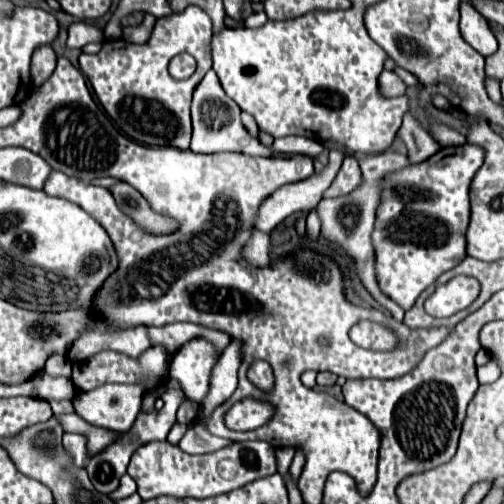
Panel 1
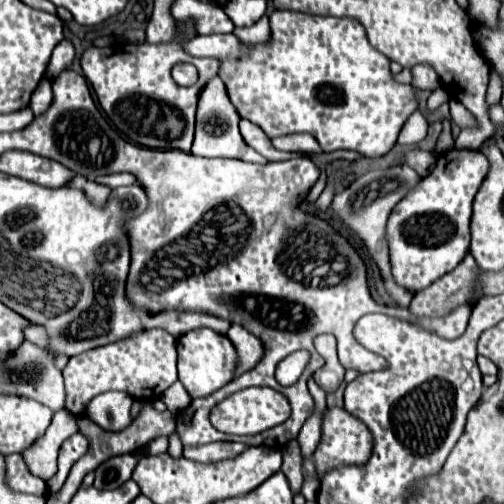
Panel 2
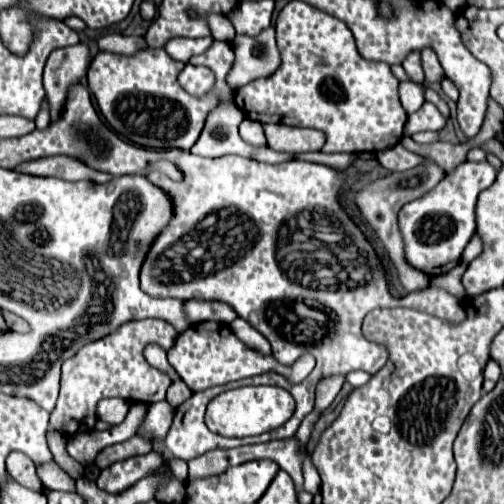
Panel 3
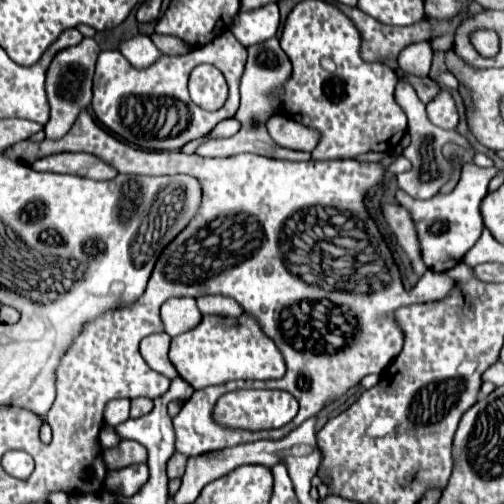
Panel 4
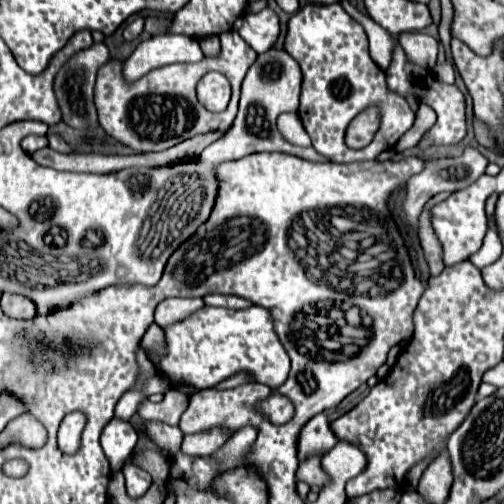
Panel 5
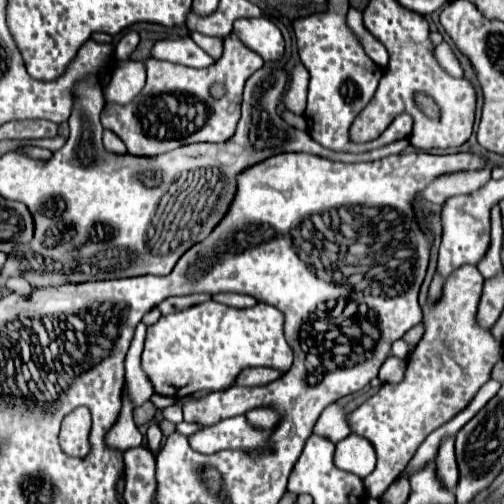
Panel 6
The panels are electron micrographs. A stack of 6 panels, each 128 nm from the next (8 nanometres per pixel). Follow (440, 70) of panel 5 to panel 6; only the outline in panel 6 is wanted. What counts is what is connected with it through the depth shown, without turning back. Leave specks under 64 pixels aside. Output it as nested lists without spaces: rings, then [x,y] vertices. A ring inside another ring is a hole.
[[[442,42],[442,44],[436,46],[436,58],[438,58],[440,66],[448,74],[452,74],[456,78],[460,78],[464,74],[462,72],[462,66],[460,66],[460,62],[458,62],[458,58],[456,58],[456,54],[454,54],[454,50],[452,50],[452,46],[448,42]]]

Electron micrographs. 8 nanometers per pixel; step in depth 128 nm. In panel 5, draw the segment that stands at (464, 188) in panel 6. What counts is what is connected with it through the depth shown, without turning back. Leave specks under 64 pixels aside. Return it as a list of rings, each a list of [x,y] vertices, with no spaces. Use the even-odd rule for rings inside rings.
[[[466,148],[464,154],[460,158],[442,158],[442,160],[428,160],[426,168],[418,174],[418,176],[412,176],[408,180],[408,198],[404,202],[404,214],[406,214],[406,220],[408,224],[418,230],[418,216],[422,212],[422,206],[432,198],[436,196],[438,192],[456,192],[456,190],[462,190],[470,184],[474,184],[484,172],[486,172],[486,166],[488,166],[488,160],[474,148]]]

